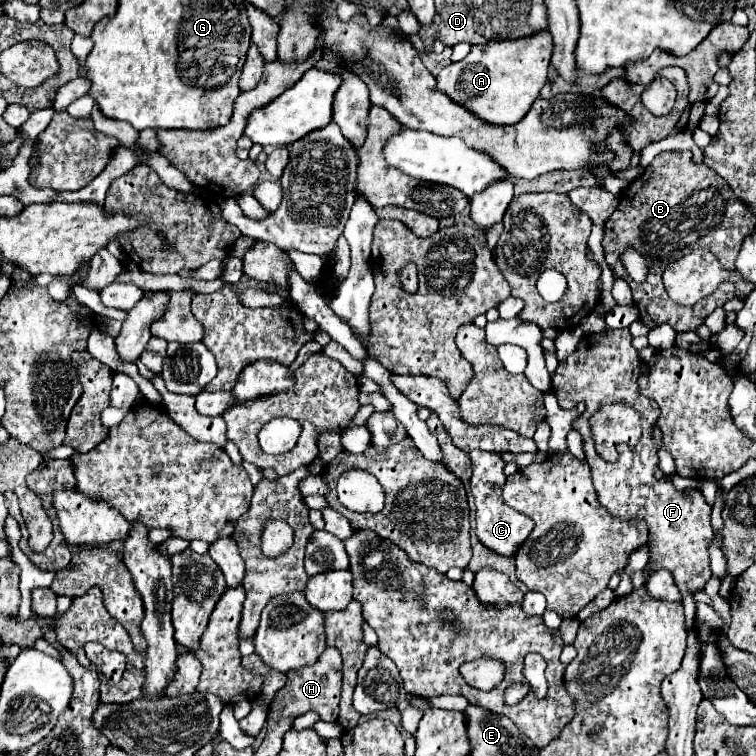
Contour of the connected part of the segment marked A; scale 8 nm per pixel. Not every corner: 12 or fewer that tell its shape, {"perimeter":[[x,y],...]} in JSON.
{"perimeter":[[553,38],[471,46],[443,94],[485,122],[517,124],[547,84]]}

